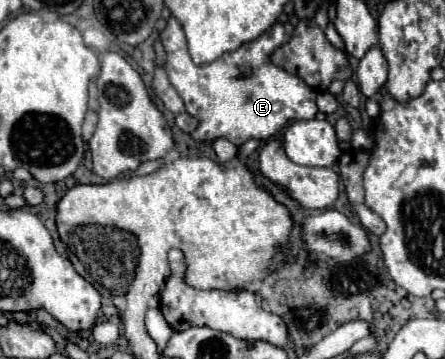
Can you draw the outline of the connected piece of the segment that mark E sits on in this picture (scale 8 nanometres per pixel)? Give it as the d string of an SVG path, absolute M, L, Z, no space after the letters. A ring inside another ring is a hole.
M173 17L167 19L165 31L161 31L161 41L167 51L165 71L171 85L181 95L185 111L199 121L197 129L191 133L193 139L215 141L219 137L225 137L239 147L247 139L269 141L289 121L313 119L317 115L317 93L303 79L289 75L269 63L269 55L281 43L285 43L291 33L293 27L289 23L275 23L261 37L247 45L241 45L233 53L225 53L219 61L195 65L187 53L187 41L179 21ZM223 59L233 59L233 65Z

